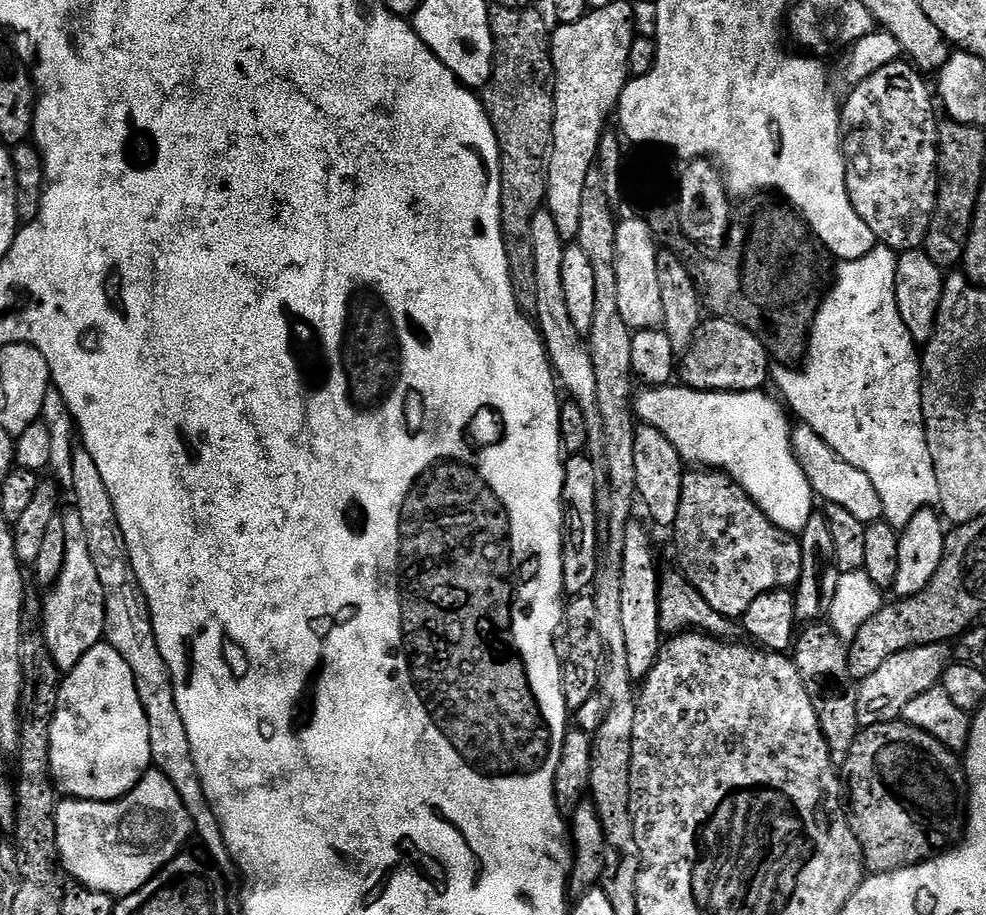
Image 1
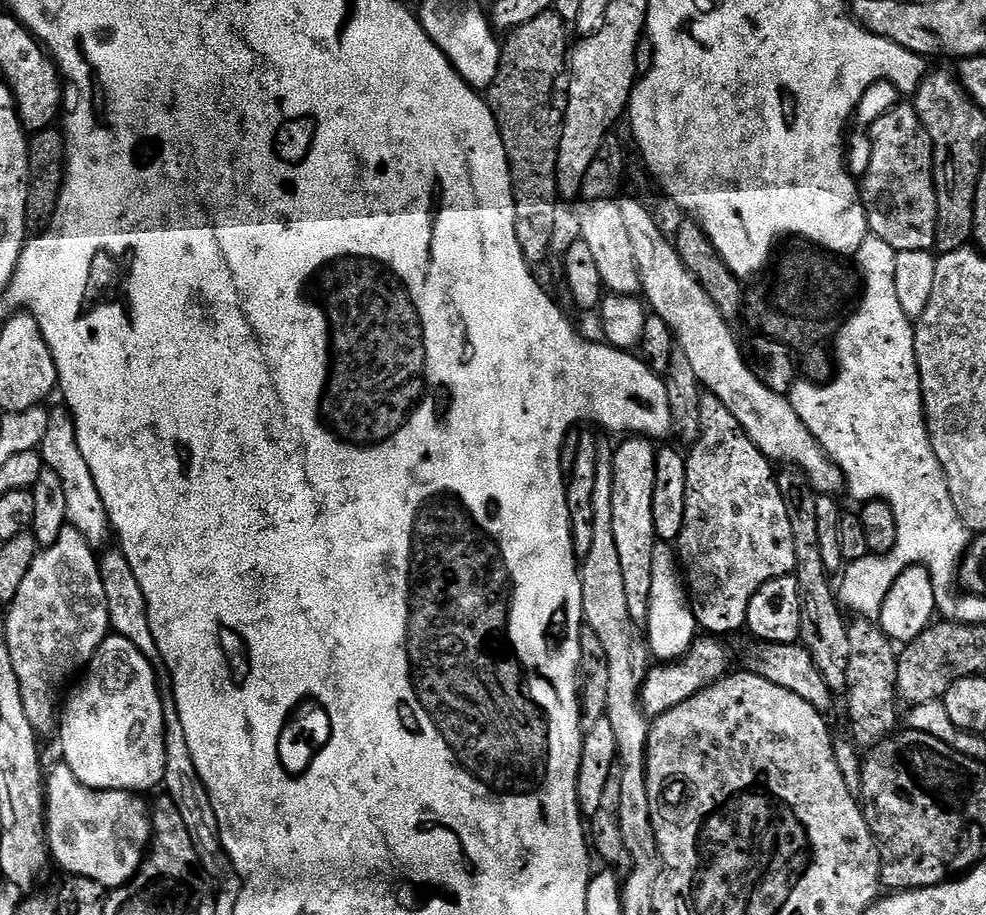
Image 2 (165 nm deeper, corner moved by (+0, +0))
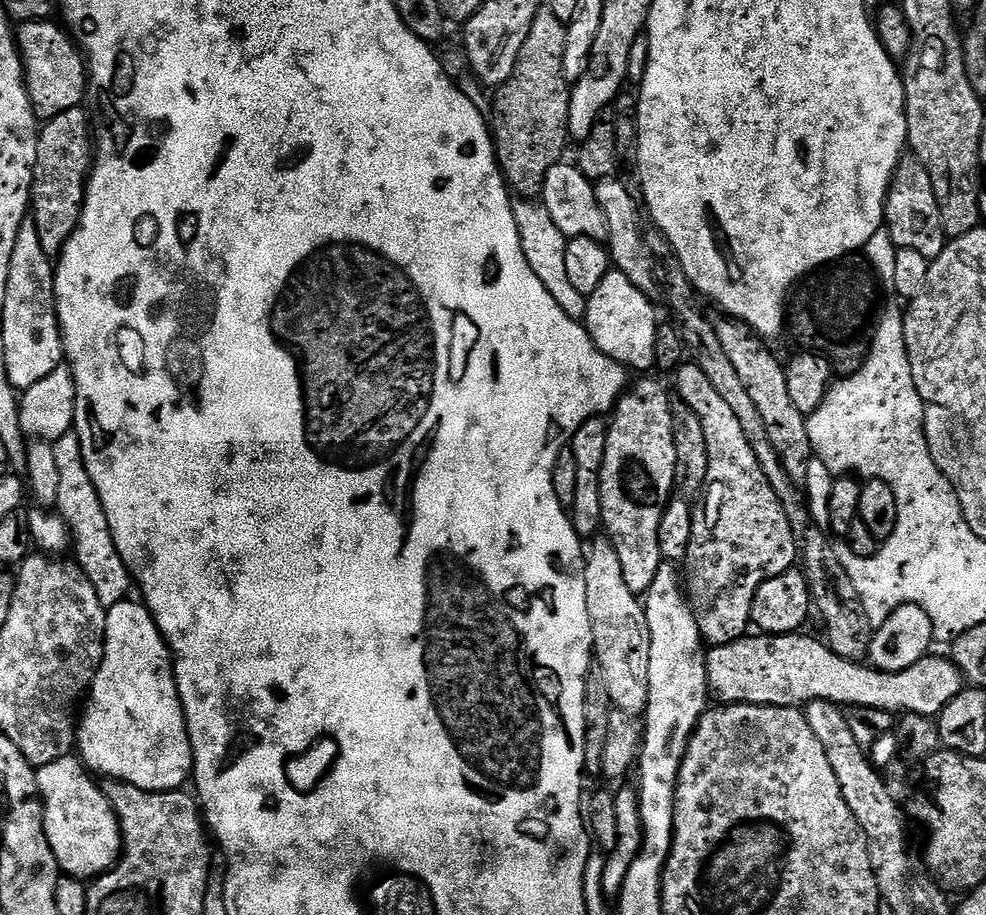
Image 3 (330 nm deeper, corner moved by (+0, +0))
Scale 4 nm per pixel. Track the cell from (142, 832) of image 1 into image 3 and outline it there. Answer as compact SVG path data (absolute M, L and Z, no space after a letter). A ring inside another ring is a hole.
M72 754L39 765L36 777L44 801L46 838L61 873L95 878L109 871L121 855L122 841L120 823L103 787L95 784L89 769Z

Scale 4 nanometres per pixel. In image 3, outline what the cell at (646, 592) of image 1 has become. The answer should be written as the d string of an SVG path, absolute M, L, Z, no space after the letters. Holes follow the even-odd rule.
M640 378L616 401L606 438L606 458L600 471L602 528L622 562L626 586L646 594L662 563L658 526L676 486L673 397L656 380Z

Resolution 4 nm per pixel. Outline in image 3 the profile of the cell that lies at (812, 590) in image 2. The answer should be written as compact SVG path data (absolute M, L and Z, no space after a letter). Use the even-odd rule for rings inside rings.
M716 314L711 317L713 328L722 347L738 374L739 381L746 386L755 409L766 426L767 437L774 446L774 451L781 460L782 469L797 486L806 482L807 464L813 460L810 430L805 413L794 406L790 398L790 386L786 386L786 368L779 364L775 356L764 346L765 339L757 335L756 331L746 322L734 320L731 316Z

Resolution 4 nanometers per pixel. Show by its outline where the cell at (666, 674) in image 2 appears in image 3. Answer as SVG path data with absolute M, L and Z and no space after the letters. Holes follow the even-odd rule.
M787 632L784 636L752 635L745 634L729 644L715 645L707 653L708 691L715 699L716 696L720 699L717 701L721 705L761 704L779 708L800 708L815 700L825 700L848 708L874 707L893 714L935 718L948 705L950 698L958 698L958 694L966 687L964 676L947 655L929 654L901 672L881 672L867 663L842 658L834 654L834 650L829 648L823 639L815 640L814 637L804 636L805 634L800 632Z

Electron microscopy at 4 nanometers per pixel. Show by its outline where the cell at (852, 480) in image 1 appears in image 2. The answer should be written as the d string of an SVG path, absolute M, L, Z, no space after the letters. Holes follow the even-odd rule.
M623 199L619 201L619 205L622 212L622 223L626 226L626 234L630 234L630 247L634 250L634 262L640 275L640 292L643 299L646 304L646 299L648 299L648 304L652 307L649 309L658 318L662 318L662 322L666 322L670 326L679 351L686 354L686 359L690 361L694 374L698 374L698 382L701 386L707 389L711 395L717 396L722 402L722 406L726 406L726 410L730 410L730 414L734 414L734 418L738 418L742 430L754 442L754 446L758 446L758 450L763 456L767 456L773 462L784 460L780 462L803 472L817 493L836 494L839 488L841 491L845 487L846 481L843 474L840 473L840 468L824 453L820 444L806 430L802 418L798 418L798 414L794 410L791 399L787 395L767 388L763 379L757 373L755 376L748 369L748 364L740 357L740 348L736 345L731 330L728 329L731 328L729 321L725 320L724 315L714 306L714 302L710 302L710 298L702 290L702 286L697 280L688 273L686 266L682 266L676 253L675 243L669 237L667 240L660 233L655 218L648 213L644 205L639 204L636 200Z

